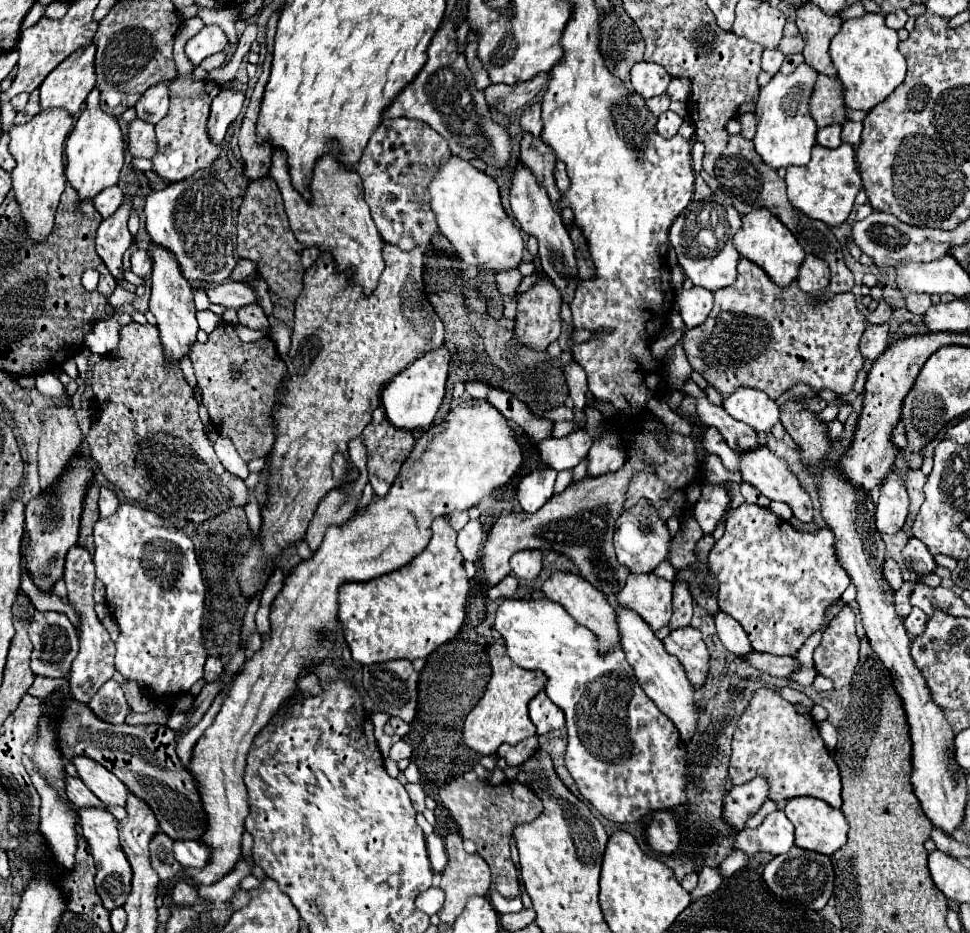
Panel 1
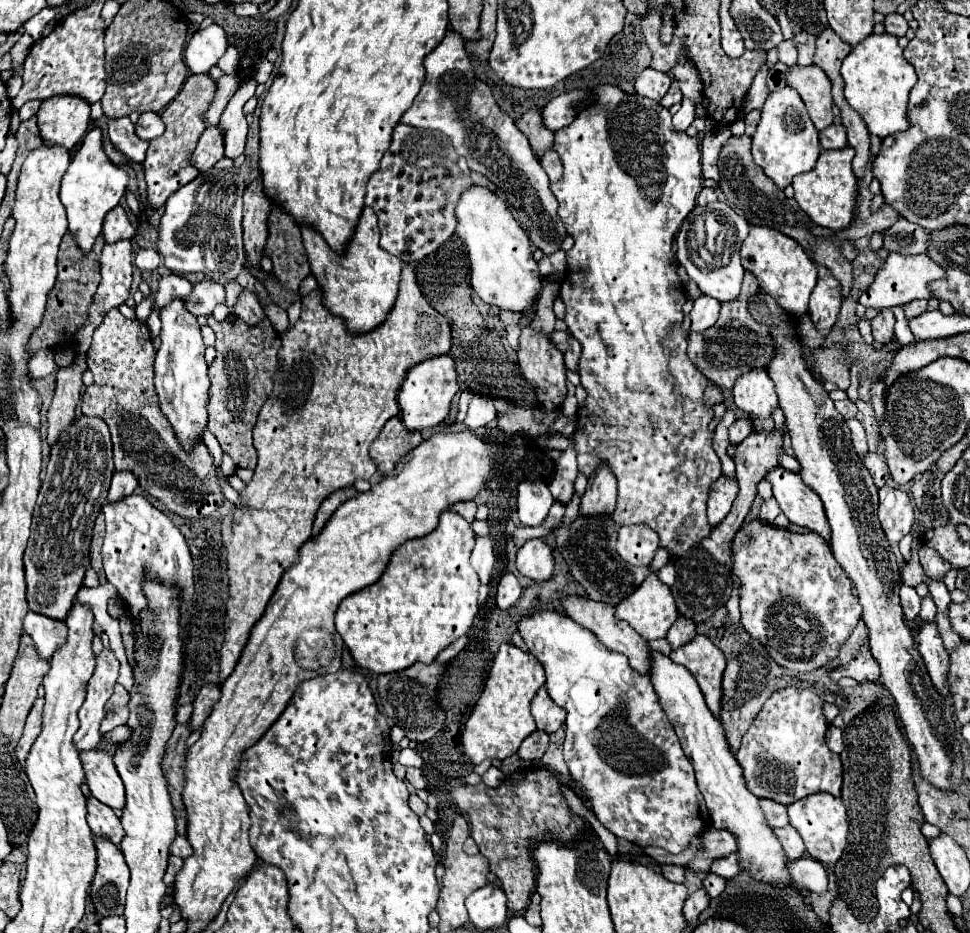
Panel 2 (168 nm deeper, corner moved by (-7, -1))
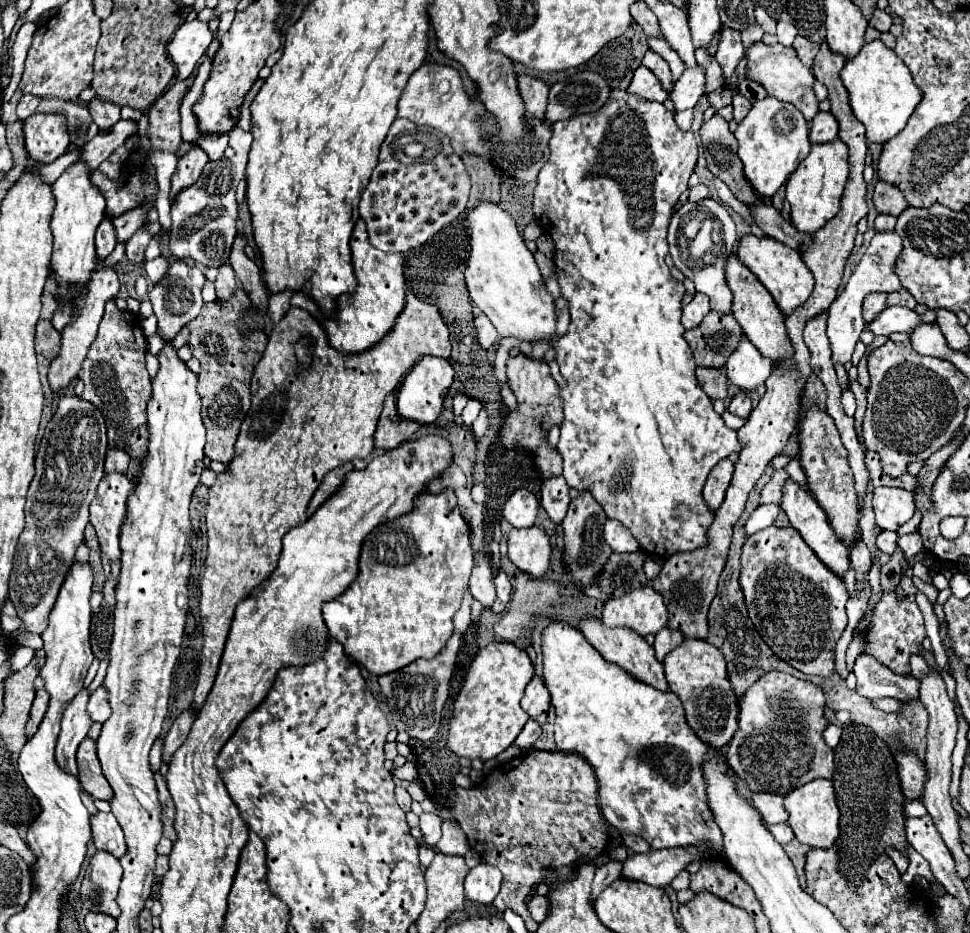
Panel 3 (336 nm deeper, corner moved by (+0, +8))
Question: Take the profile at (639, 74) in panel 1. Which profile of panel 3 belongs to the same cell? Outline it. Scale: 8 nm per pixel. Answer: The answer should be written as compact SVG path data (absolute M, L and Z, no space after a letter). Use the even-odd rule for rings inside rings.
M644 65L634 71L634 79L632 79L630 87L628 87L628 93L638 95L638 97L648 99L648 101L658 101L658 103L664 103L668 99L668 93L662 87L662 83Z

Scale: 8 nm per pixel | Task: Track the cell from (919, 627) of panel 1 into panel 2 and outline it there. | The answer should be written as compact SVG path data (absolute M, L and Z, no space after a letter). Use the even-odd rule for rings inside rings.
M923 622L919 632L919 652L925 660L927 672L933 680L933 684L937 686L939 692L943 692L943 696L947 696L947 686L945 686L945 674L947 674L947 650L943 646L943 640L939 636L937 630L937 622Z

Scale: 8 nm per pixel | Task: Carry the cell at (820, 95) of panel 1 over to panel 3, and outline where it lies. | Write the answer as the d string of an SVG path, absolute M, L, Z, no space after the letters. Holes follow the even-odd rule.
M756 41L746 49L744 57L746 57L746 79L760 83L770 97L796 105L796 109L804 115L806 121L810 121L818 113L818 99L812 91L814 73L812 69L804 67L804 63L798 59L792 47L784 47L780 43L766 45L764 41Z

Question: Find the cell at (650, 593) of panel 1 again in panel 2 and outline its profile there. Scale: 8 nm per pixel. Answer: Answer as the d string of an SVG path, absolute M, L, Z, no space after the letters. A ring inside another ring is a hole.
M649 574L643 584L615 606L615 616L635 628L645 640L663 638L677 618L671 588L657 574Z

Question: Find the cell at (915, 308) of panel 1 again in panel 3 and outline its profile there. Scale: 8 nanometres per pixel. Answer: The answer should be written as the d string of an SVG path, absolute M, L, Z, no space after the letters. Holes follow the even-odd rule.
M900 289L900 291L894 291L888 295L886 299L888 305L902 305L902 307L908 307L908 309L914 309L916 307L916 301L914 297L906 291L906 289Z

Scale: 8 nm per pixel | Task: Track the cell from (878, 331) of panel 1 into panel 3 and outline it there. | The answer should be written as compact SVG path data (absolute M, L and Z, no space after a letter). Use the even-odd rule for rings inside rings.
M870 293L862 305L864 321L872 321L872 317L880 315L884 307L886 307L886 295L884 293Z

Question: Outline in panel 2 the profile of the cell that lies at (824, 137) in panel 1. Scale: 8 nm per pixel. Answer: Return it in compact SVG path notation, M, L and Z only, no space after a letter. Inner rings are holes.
M827 126L827 130L821 132L821 148L823 150L837 150L847 146L847 132L843 126Z

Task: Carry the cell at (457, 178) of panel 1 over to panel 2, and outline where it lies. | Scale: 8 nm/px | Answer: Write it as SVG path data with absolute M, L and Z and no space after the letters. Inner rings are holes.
M469 186L455 208L455 234L463 240L471 264L471 286L489 304L507 310L529 310L541 290L541 274L533 260L527 232L517 224L509 206L489 188Z

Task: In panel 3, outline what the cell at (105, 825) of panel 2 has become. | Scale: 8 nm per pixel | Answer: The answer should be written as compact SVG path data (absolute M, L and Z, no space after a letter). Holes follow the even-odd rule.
M96 813L90 817L92 837L98 851L108 851L116 859L126 855L124 833L112 813Z

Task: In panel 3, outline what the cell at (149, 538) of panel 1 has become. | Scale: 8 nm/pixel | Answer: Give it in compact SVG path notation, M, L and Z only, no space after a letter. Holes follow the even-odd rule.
M106 473L90 503L90 523L96 529L100 549L110 561L120 561L120 525L126 513L126 499L132 491L132 480L124 473Z

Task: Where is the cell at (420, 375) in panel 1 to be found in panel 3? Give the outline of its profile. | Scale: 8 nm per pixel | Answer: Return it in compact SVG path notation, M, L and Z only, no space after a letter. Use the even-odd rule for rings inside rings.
M422 357L412 371L404 377L400 391L398 391L398 413L404 419L412 419L418 421L422 425L430 425L436 421L436 417L442 411L444 405L444 395L448 393L450 385L454 379L454 369L446 359L440 357Z

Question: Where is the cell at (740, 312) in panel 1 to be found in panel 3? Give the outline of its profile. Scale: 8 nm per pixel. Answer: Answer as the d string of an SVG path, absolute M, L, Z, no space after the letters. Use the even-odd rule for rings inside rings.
M710 313L698 327L686 331L684 339L698 367L722 367L732 349L736 349L740 335L742 329L732 315L716 317L716 313Z

